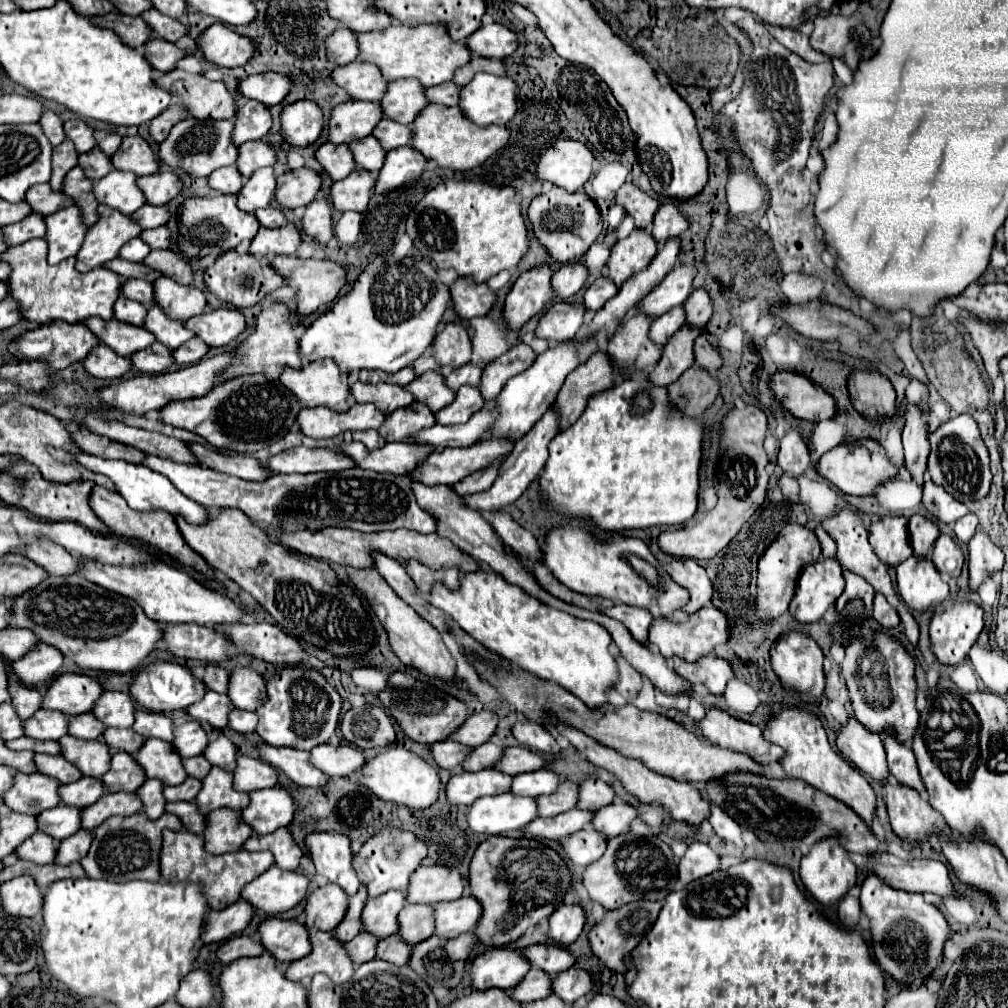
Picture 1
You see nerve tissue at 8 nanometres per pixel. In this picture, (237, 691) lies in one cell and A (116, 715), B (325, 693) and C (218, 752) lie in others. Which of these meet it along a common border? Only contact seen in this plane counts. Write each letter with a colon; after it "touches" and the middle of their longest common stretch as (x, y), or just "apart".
A: apart
B: touches (264, 695)
C: apart

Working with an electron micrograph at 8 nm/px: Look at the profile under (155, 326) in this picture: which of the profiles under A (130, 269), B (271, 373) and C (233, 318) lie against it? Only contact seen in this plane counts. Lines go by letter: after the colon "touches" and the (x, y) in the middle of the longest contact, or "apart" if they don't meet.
A: apart
B: apart
C: touches (188, 329)

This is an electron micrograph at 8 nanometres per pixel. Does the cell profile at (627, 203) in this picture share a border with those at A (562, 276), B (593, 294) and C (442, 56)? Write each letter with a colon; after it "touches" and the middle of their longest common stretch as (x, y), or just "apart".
A: apart
B: apart
C: apart

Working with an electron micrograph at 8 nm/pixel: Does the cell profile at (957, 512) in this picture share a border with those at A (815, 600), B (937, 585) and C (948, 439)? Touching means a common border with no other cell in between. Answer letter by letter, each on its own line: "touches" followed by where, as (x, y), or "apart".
A: apart
B: apart
C: touches (947, 492)

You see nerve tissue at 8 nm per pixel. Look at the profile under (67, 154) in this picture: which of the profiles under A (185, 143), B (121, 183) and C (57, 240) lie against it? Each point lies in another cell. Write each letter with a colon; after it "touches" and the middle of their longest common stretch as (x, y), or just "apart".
A: apart
B: apart
C: apart

